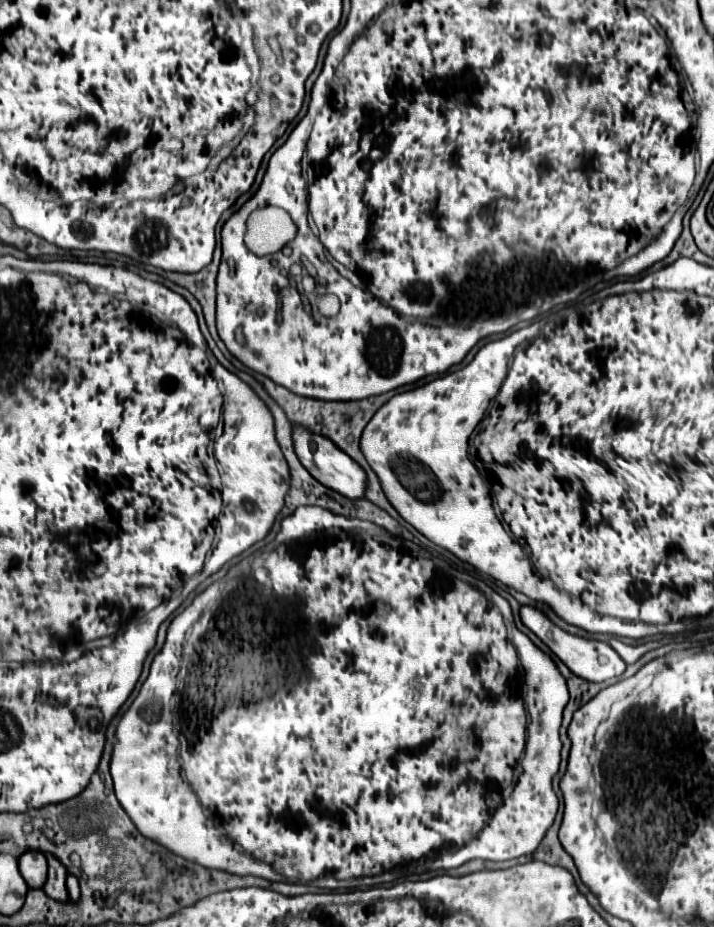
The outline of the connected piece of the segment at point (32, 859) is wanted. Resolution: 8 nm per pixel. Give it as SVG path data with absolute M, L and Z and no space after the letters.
M27 851L19 859L19 873L29 889L41 889L47 881L47 859L41 851Z

